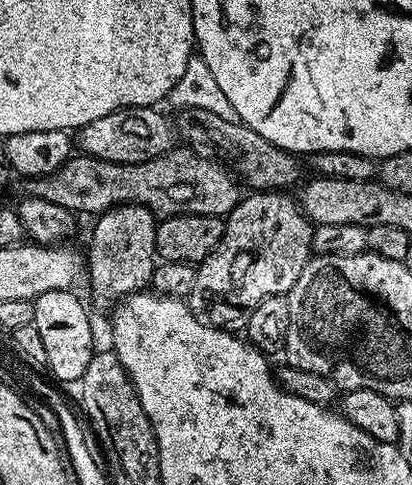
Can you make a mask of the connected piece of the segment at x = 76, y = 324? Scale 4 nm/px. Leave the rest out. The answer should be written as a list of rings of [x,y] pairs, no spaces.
[[[75,290],[51,291],[36,296],[32,308],[32,324],[38,329],[42,341],[46,344],[46,361],[51,378],[57,384],[75,384],[86,373],[94,354],[92,347],[92,319],[84,308],[84,303],[75,295]]]

